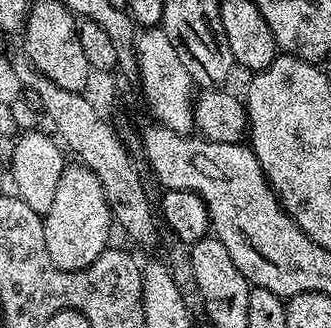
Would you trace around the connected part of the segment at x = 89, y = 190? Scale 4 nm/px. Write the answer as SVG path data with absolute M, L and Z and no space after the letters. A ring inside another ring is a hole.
M71 163L66 166L57 183L57 192L53 195L53 207L43 217L45 227L45 248L49 250L49 259L65 271L87 269L108 248L113 230L111 204L101 191L101 183L93 171L83 165Z

